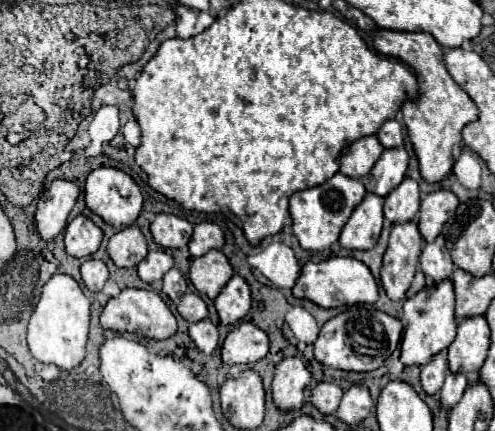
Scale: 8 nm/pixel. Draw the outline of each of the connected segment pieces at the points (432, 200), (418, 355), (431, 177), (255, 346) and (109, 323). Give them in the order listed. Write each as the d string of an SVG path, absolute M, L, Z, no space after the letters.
M436 190L424 196L420 204L418 228L426 242L434 240L442 232L442 226L452 216L452 212L458 208L458 202L460 202L458 196L450 190Z
M446 278L434 286L426 286L416 296L408 298L404 302L404 318L406 318L408 326L406 326L404 340L402 340L400 360L406 366L412 366L412 364L424 366L434 354L446 350L456 336L458 320L454 316L454 284L452 284L452 280Z
M376 28L372 32L372 44L378 52L406 62L418 78L418 96L414 100L404 102L402 114L408 126L408 136L412 140L414 152L420 162L422 178L426 182L438 182L450 174L456 156L460 156L460 148L462 148L460 130L464 128L464 124L476 120L478 108L472 102L472 98L448 74L442 58L442 48L432 34Z
M250 322L238 324L222 344L224 364L254 364L268 354L268 336Z
M124 288L120 292L120 296L110 298L108 304L104 306L102 314L100 314L100 324L102 324L102 328L108 328L108 330L136 332L136 334L142 334L142 336L154 338L154 340L170 338L178 330L176 318L170 312L168 304L156 292L152 292L152 290L138 290L138 288Z

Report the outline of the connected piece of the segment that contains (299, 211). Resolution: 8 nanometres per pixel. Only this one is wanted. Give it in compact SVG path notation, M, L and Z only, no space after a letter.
M342 172L334 174L328 182L320 184L320 186L306 188L306 190L292 194L292 198L290 198L290 216L294 220L292 230L294 230L296 238L300 240L300 246L304 250L330 248L330 244L338 240L342 226L348 222L352 210L362 202L364 194L366 194L364 184L356 178L342 174Z

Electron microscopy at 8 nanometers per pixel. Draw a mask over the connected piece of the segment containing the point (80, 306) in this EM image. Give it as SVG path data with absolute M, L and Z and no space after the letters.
M56 272L42 286L40 300L34 308L30 324L28 324L30 352L34 354L36 360L40 360L44 364L56 364L58 368L72 370L84 358L88 324L90 324L90 302L84 296L80 284L70 274Z

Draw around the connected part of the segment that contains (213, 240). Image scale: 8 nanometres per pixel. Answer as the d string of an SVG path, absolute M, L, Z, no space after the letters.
M200 222L194 226L192 240L188 242L190 254L194 258L204 256L212 248L222 248L224 246L224 232L218 224L214 222Z

